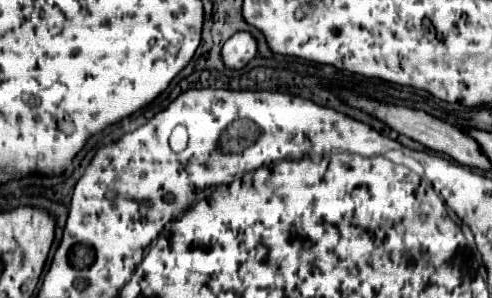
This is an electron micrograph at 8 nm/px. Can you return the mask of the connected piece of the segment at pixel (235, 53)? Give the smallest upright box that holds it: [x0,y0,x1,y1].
[221,32,257,70]

